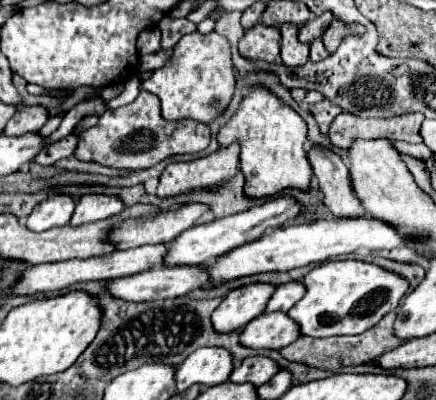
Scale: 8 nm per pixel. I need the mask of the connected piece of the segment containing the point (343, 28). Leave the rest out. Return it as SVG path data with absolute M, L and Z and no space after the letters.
M332 19L332 23L328 25L328 29L322 35L326 49L330 53L334 53L334 49L338 49L338 45L340 45L342 37L350 35L350 33L364 33L364 27L358 23L344 23L340 19Z

